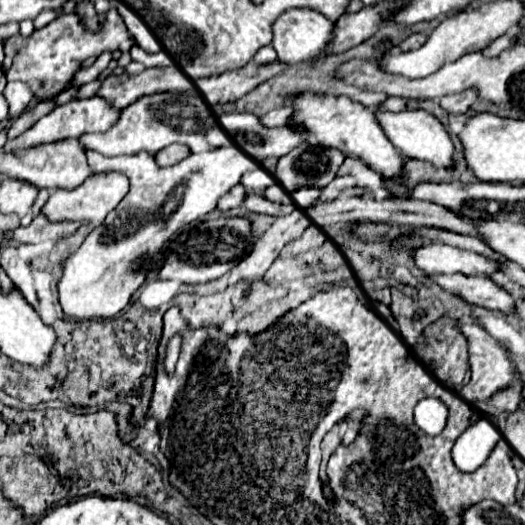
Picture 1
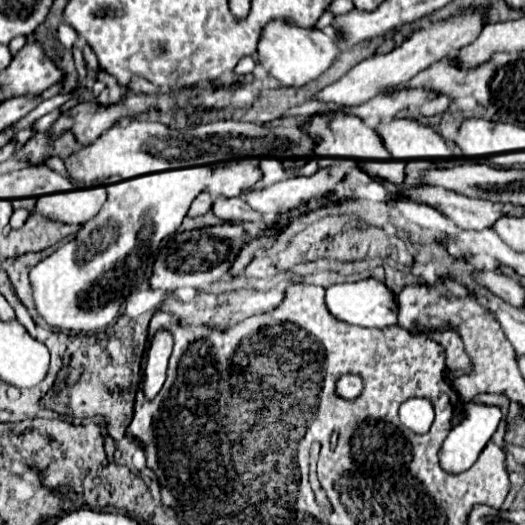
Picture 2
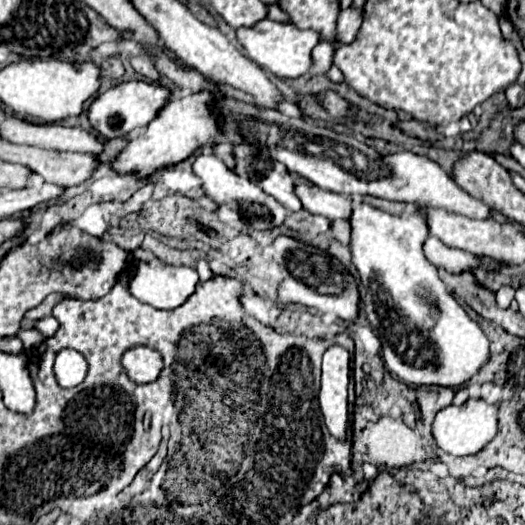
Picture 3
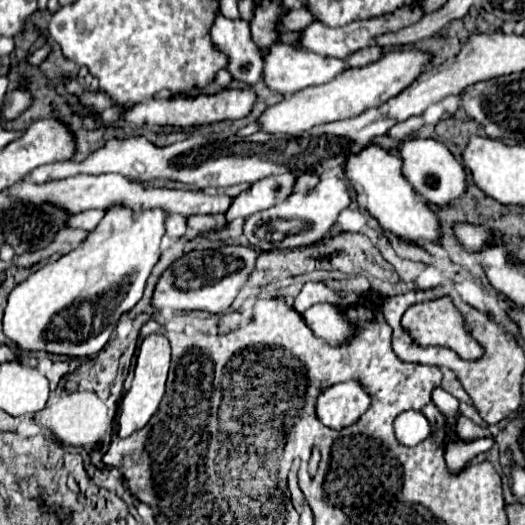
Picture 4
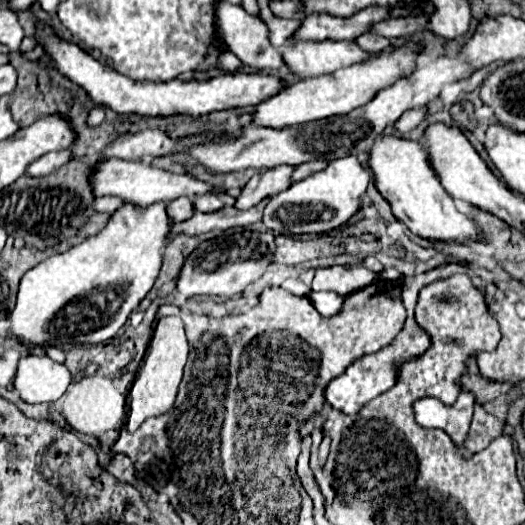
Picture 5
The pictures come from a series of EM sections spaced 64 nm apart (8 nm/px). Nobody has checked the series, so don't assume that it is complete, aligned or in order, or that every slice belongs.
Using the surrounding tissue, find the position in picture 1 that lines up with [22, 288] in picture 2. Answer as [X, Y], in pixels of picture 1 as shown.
[38, 278]

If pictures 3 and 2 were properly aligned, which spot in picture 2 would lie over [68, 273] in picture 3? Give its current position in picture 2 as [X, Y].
[447, 319]

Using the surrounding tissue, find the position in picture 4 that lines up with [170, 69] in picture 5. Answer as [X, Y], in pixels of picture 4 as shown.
[158, 84]

